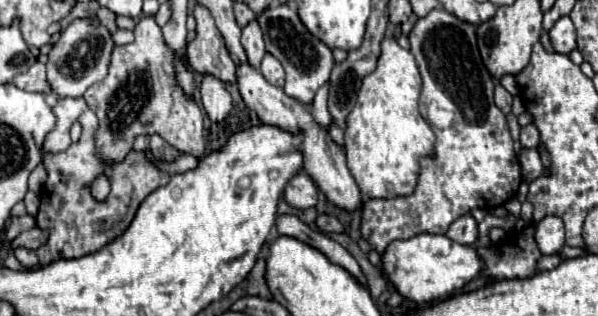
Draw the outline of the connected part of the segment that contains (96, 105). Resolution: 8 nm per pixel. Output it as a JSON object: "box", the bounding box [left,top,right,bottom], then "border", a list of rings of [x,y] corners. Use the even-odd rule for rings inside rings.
{"box":[83,17,205,165],"border":[[[143,17],[135,27],[135,41],[129,45],[117,45],[111,51],[109,73],[97,85],[91,85],[83,99],[87,107],[97,115],[97,157],[105,165],[121,163],[133,147],[137,135],[161,135],[169,145],[181,153],[189,153],[197,159],[205,155],[203,137],[203,113],[195,101],[183,97],[173,77],[173,55],[165,45],[161,27],[153,17]]]}

